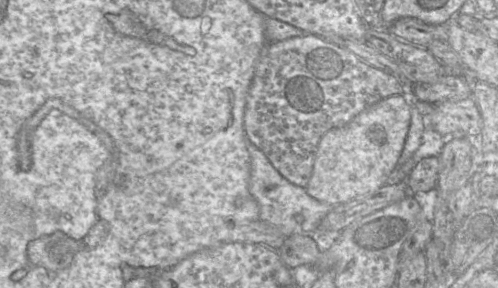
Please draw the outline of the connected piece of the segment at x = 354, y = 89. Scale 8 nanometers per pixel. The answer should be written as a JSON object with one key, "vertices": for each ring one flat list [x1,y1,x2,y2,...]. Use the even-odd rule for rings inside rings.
{"vertices":[[303,34,300,36,279,40,274,42,267,42,258,57,250,86,248,89,245,108,244,108,244,129,249,142,252,142,259,150,261,150,274,168,289,182,294,185,305,188,310,180,314,158,318,143,321,137,330,129,342,126,351,121,357,114,362,112,370,105,392,95,404,94,404,84,396,79,391,74,388,74,378,68,375,68,349,50,342,48,328,40,312,34]]}

